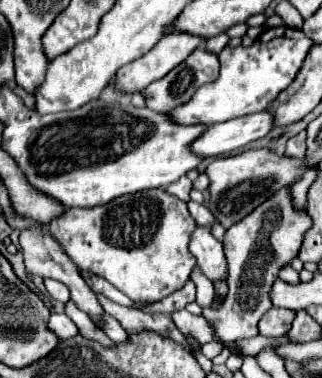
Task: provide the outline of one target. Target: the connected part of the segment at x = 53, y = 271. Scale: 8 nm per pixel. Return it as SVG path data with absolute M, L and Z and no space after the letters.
M40 225L40 227L28 227L28 229L22 229L20 233L20 251L24 255L24 265L28 269L28 273L32 275L40 275L40 277L52 277L52 279L58 279L62 281L70 293L72 293L72 301L78 305L78 309L86 311L88 315L102 315L102 309L100 309L100 303L96 301L96 293L86 285L86 281L82 279L76 263L66 255L66 251L62 249L62 245L52 237L50 229L46 225Z

